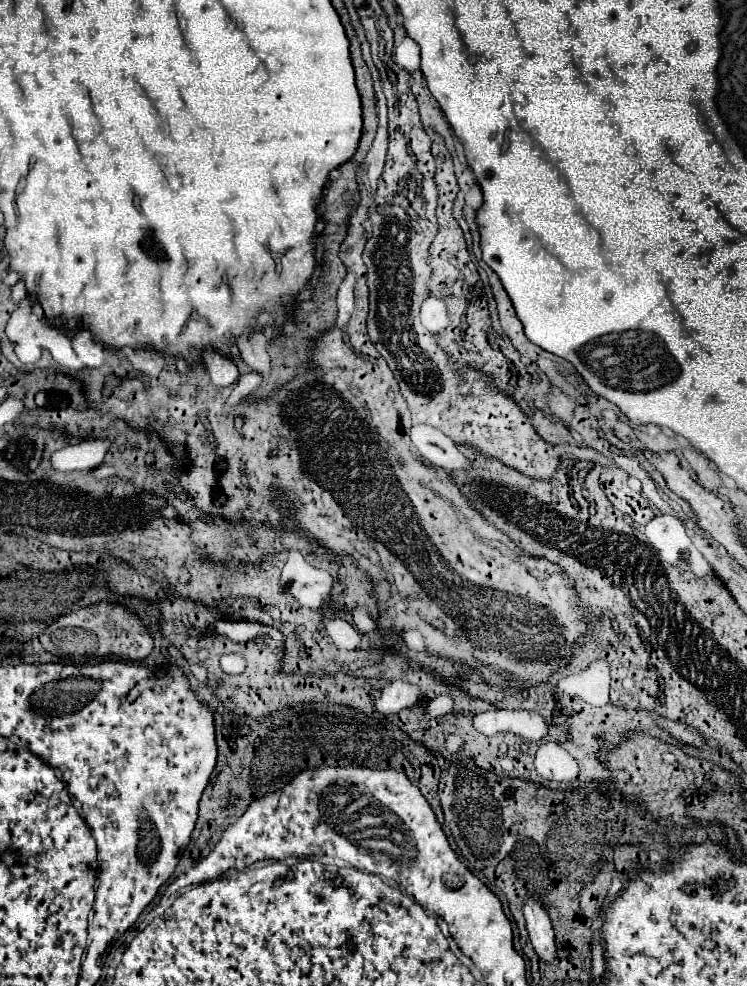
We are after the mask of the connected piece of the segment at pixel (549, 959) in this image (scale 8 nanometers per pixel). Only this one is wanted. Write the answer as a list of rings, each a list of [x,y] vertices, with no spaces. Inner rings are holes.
[[[528,899],[524,903],[524,917],[536,955],[544,963],[554,963],[558,959],[558,947],[556,947],[556,937],[548,913],[536,899]]]

